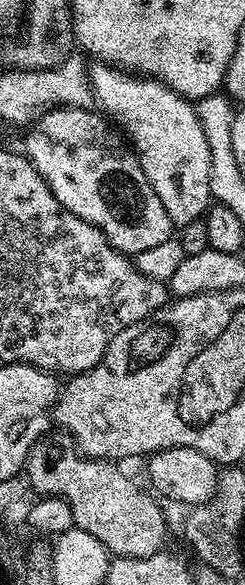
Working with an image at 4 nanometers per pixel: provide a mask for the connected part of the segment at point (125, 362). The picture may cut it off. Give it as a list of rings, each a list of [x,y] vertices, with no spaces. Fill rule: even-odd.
[[[137,320],[112,338],[96,367],[67,379],[53,419],[78,443],[77,451],[86,458],[118,462],[121,456],[153,454],[154,444],[174,448],[174,440],[178,440],[178,416],[174,416],[178,372],[182,372],[182,348],[174,348],[154,368],[146,368],[146,328]]]

